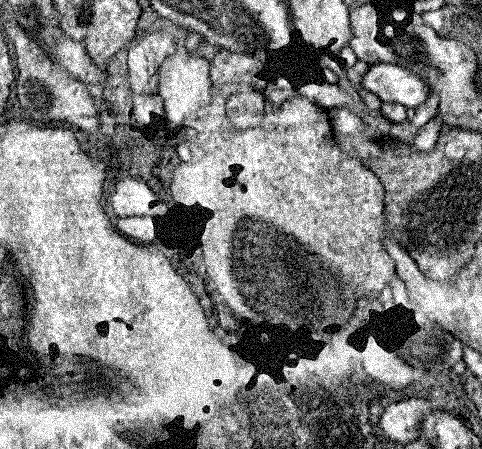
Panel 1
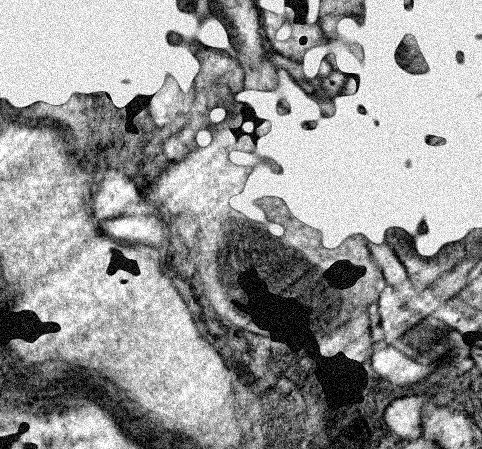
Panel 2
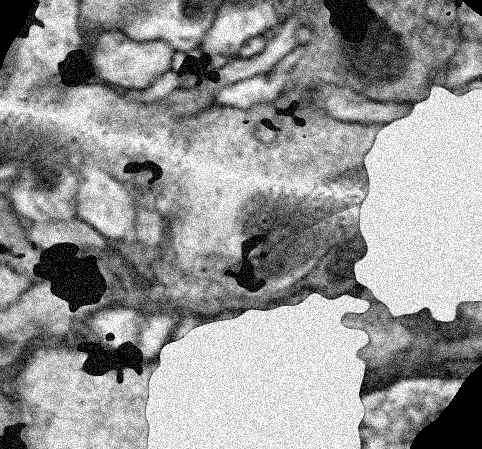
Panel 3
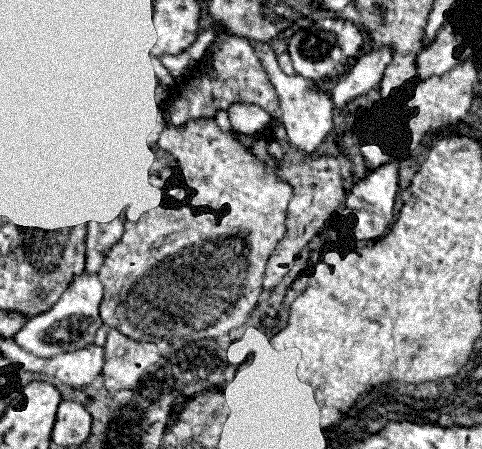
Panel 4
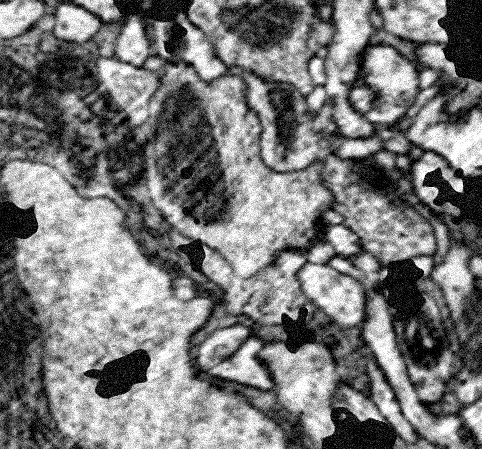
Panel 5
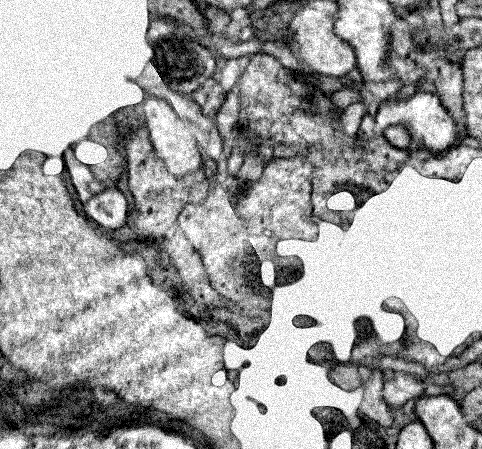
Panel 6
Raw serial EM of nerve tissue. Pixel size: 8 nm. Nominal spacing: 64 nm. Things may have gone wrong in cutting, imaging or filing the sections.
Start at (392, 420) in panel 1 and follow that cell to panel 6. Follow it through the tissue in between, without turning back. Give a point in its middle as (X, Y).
(414, 448)

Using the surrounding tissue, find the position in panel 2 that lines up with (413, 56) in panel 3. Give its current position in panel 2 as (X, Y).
(452, 271)

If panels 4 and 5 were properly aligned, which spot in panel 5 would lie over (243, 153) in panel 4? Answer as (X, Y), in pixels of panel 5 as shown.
(311, 229)

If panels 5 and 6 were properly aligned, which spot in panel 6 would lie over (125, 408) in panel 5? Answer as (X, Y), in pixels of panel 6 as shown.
(43, 268)

